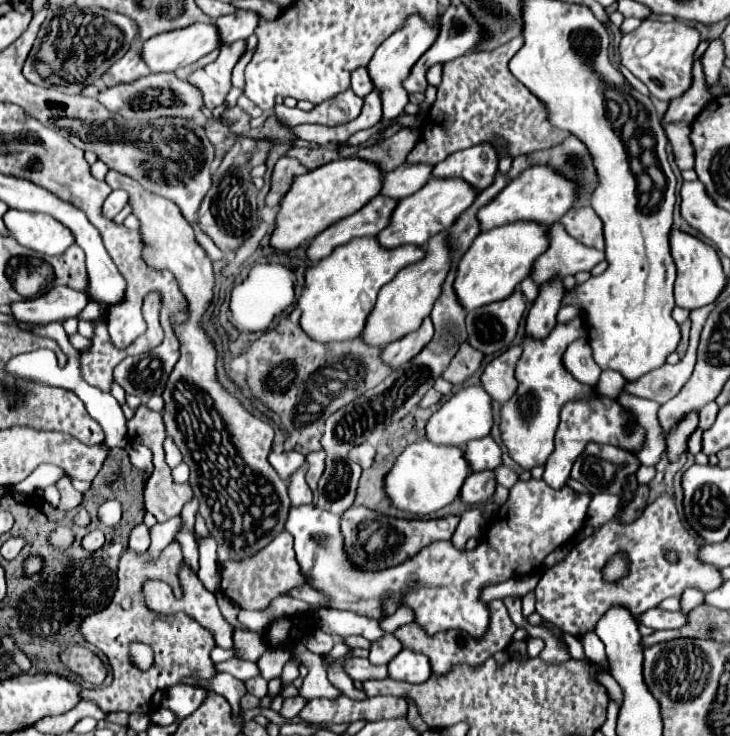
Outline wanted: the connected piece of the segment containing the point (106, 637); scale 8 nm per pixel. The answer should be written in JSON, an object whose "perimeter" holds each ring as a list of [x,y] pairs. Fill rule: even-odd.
{"perimeter":[[[171,543],[155,563],[147,563],[147,555],[135,555],[131,549],[119,561],[119,587],[115,591],[115,599],[103,609],[83,619],[81,633],[85,639],[101,649],[111,663],[113,669],[113,685],[111,687],[97,687],[97,689],[83,688],[81,697],[93,699],[105,713],[125,711],[125,713],[151,713],[155,705],[159,705],[163,691],[179,683],[183,677],[199,677],[209,679],[215,675],[213,661],[209,659],[209,651],[215,647],[213,633],[201,627],[193,617],[175,613],[175,615],[161,615],[145,605],[143,583],[147,579],[159,579],[171,585],[177,599],[181,599],[181,583],[177,573],[181,571],[181,545]],[[143,641],[149,643],[155,651],[155,663],[149,671],[139,671],[129,661],[129,643]]]}

